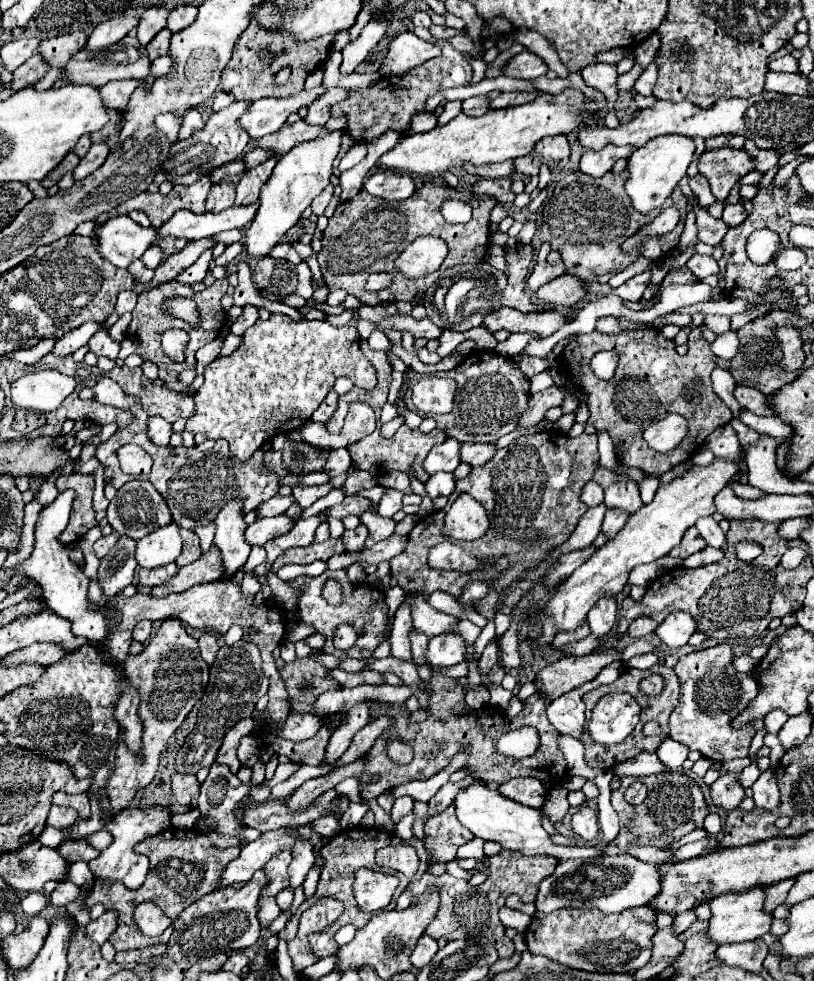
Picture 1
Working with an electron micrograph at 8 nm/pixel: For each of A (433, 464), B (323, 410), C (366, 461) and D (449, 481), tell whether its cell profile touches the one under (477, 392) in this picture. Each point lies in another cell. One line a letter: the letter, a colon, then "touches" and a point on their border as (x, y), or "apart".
A: touches (455, 438)
B: apart
C: touches (443, 431)
D: apart

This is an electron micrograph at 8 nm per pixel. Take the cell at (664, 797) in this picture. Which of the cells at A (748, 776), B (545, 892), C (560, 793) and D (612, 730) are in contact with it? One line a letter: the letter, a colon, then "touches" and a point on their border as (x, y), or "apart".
A: apart
B: touches (615, 855)
C: apart
D: apart

